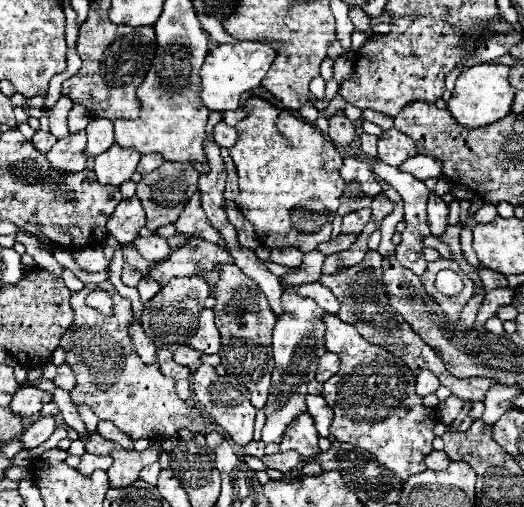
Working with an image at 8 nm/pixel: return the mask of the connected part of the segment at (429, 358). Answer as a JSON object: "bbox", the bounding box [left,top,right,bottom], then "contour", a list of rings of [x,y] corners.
{"bbox":[319,251,495,401],"contour":[[[367,251],[365,259],[355,265],[355,267],[349,267],[347,271],[339,273],[339,275],[321,275],[319,283],[329,287],[335,297],[339,297],[339,303],[343,305],[339,317],[345,321],[345,323],[351,323],[359,335],[363,335],[371,345],[377,345],[377,347],[383,347],[387,349],[389,353],[395,353],[405,365],[411,367],[413,373],[419,373],[421,369],[427,369],[431,371],[439,381],[441,385],[449,387],[453,395],[459,395],[467,401],[481,401],[485,397],[485,393],[489,391],[489,387],[495,385],[495,381],[483,381],[483,379],[459,379],[459,377],[451,377],[451,373],[447,373],[445,365],[441,363],[439,357],[435,357],[433,349],[429,345],[425,345],[423,341],[419,341],[419,335],[403,321],[403,317],[395,315],[395,311],[387,305],[387,297],[383,297],[383,279],[381,279],[381,255],[377,251]]]}

